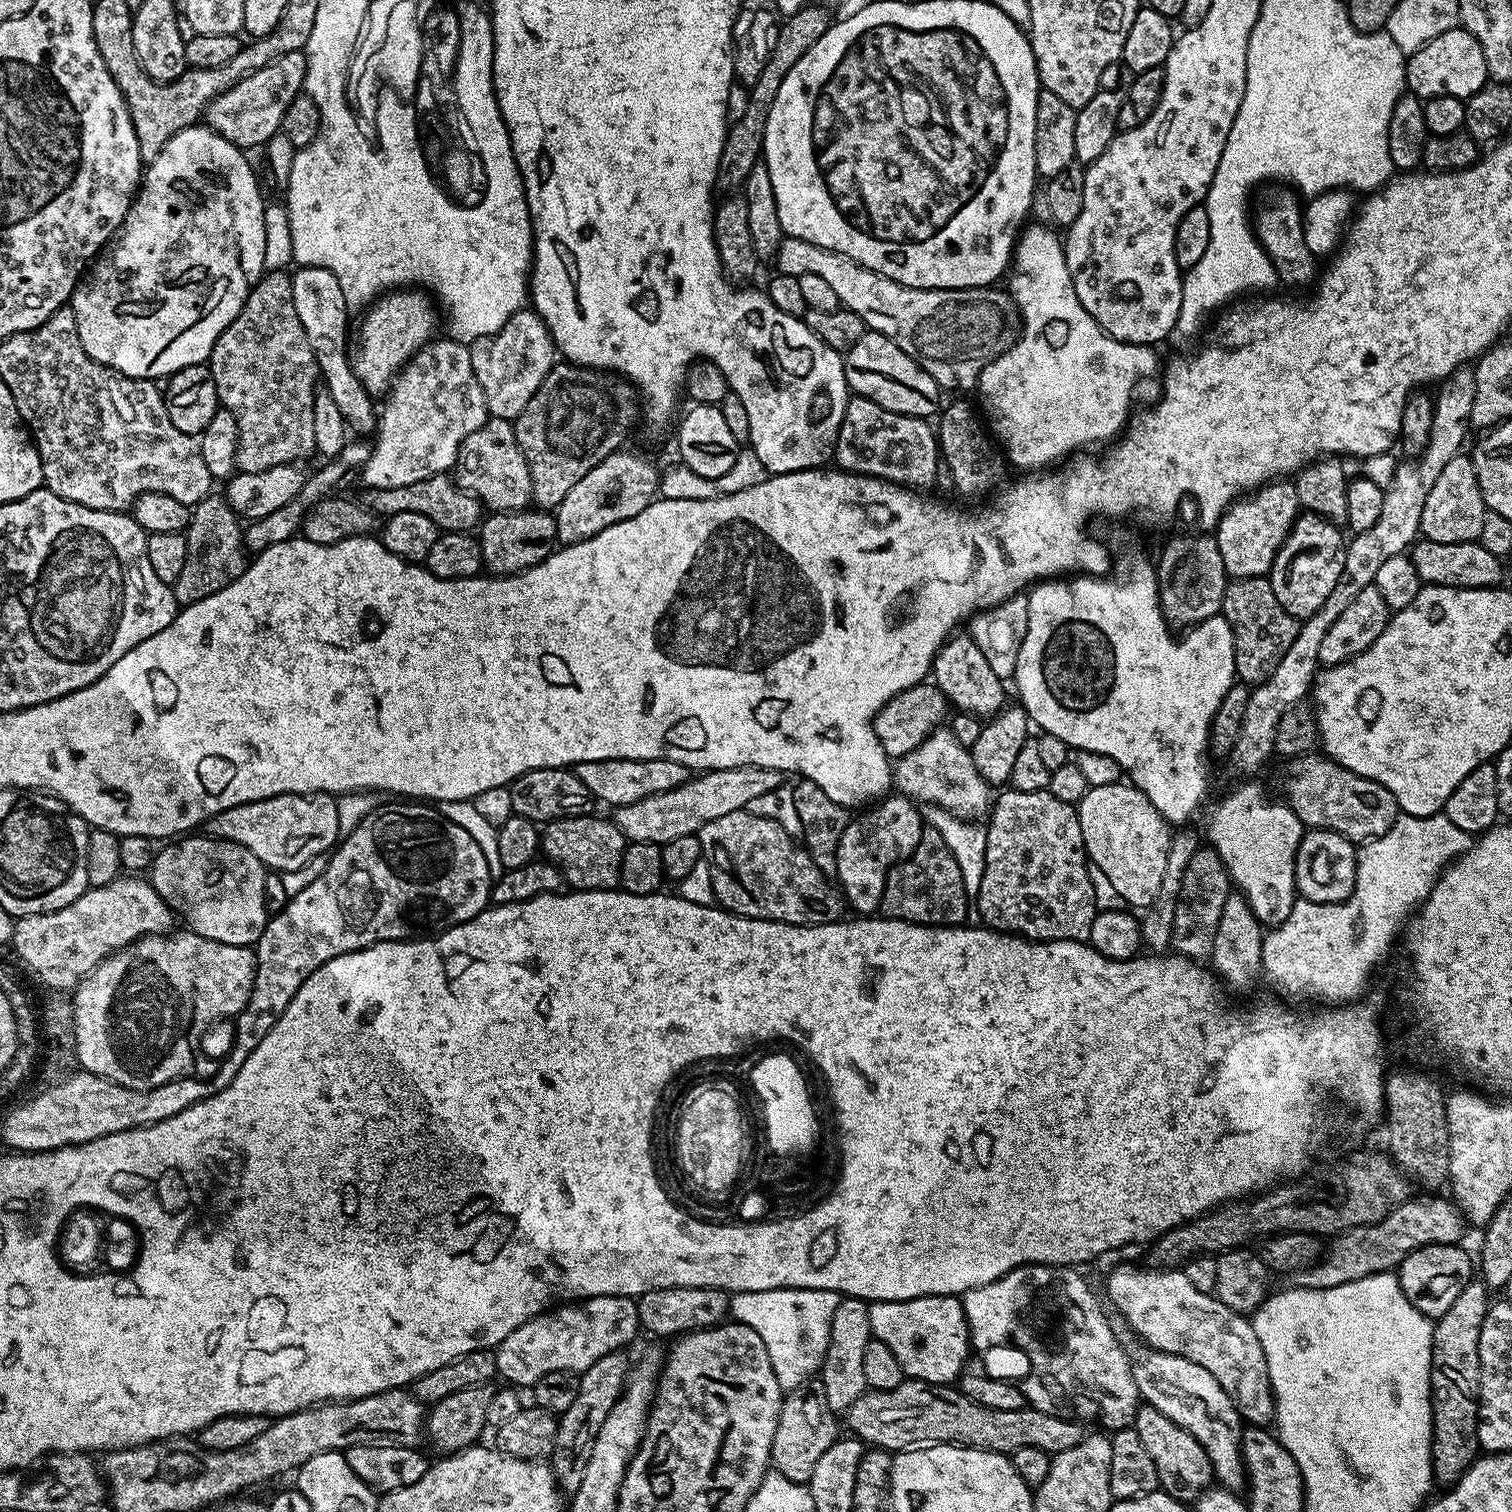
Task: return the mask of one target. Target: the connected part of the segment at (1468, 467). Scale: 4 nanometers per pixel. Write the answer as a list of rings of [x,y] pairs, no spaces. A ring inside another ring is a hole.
[[[1471,455],[1455,456],[1450,458],[1450,462],[1446,462],[1442,474],[1438,474],[1438,482],[1434,482],[1426,498],[1426,506],[1422,506],[1420,536],[1430,542],[1479,541],[1485,511],[1482,490],[1478,486]]]

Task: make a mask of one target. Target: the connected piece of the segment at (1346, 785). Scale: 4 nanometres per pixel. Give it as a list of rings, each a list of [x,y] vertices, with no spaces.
[[[1323,754],[1293,756],[1285,764],[1288,765],[1284,768],[1285,797],[1283,796],[1283,799],[1288,807],[1294,810],[1294,814],[1298,814],[1305,829],[1325,828],[1331,832],[1337,832],[1340,836],[1345,836],[1351,844],[1359,846],[1369,844],[1374,838],[1382,838],[1382,834],[1386,834],[1386,830],[1390,830],[1390,826],[1394,826],[1397,816],[1401,815],[1394,794],[1390,794],[1390,790],[1386,790],[1386,786],[1346,770],[1346,766],[1329,760]]]

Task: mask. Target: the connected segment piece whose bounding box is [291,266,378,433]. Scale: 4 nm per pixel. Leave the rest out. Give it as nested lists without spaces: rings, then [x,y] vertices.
[[[300,266],[291,273],[294,290],[294,310],[298,314],[298,322],[306,330],[306,338],[316,355],[316,363],[320,365],[326,391],[334,398],[338,410],[342,410],[344,423],[353,433],[371,433],[378,424],[378,408],[372,405],[373,393],[364,389],[364,383],[356,377],[355,369],[350,365],[350,356],[344,351],[348,348],[348,315],[350,309],[346,297],[342,294],[342,286],[338,286],[338,278],[328,268],[322,266]]]

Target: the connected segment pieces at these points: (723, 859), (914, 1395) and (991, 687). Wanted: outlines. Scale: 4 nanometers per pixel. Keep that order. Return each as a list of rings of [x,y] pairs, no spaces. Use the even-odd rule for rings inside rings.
[[[745,810],[706,822],[698,835],[704,859],[712,867],[719,907],[752,920],[777,920],[780,924],[835,924],[845,915],[846,901],[839,887],[818,868],[807,848],[786,834],[778,822]]]
[[[905,1379],[894,1390],[871,1390],[849,1406],[846,1419],[853,1437],[872,1448],[907,1450],[929,1442],[959,1444],[969,1448],[985,1448],[987,1452],[1011,1454],[1022,1446],[1038,1446],[1050,1454],[1078,1446],[1086,1435],[1085,1425],[1075,1419],[1055,1416],[1040,1408],[1025,1406],[1018,1410],[994,1410],[964,1396],[959,1387],[927,1384],[924,1380]]]
[[[953,634],[945,640],[944,645],[936,653],[932,663],[931,679],[937,688],[944,693],[949,705],[972,716],[991,718],[997,716],[1006,707],[1004,700],[1005,681],[994,674],[993,668],[986,662],[971,635]]]

